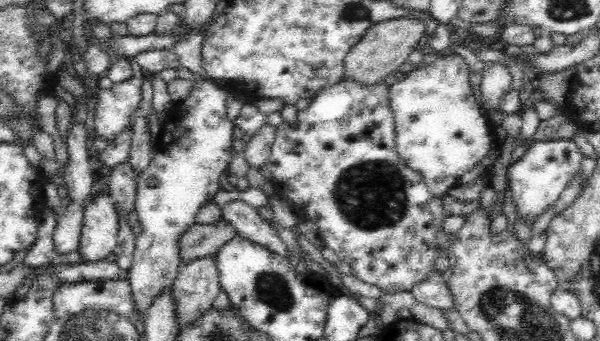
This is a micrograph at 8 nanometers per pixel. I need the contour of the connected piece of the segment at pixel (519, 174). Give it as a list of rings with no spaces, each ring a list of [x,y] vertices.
[[[565,136],[545,142],[534,141],[525,154],[513,161],[506,171],[507,191],[510,192],[518,218],[531,226],[543,212],[553,209],[559,195],[579,173],[584,158],[577,144]]]

